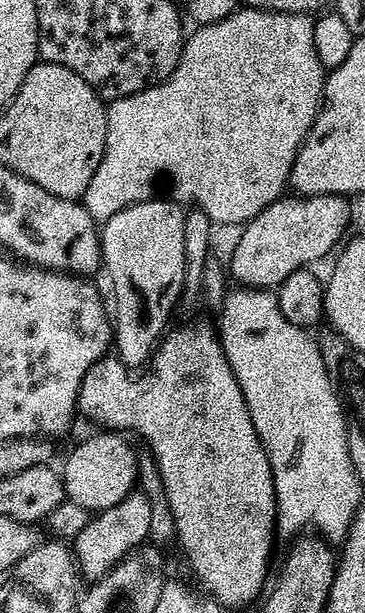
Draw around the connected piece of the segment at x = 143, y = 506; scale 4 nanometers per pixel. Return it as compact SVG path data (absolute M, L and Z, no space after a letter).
M139 490L130 492L127 498L121 499L115 506L96 513L79 532L71 546L77 559L78 573L89 582L104 577L149 538L150 521L151 504Z

